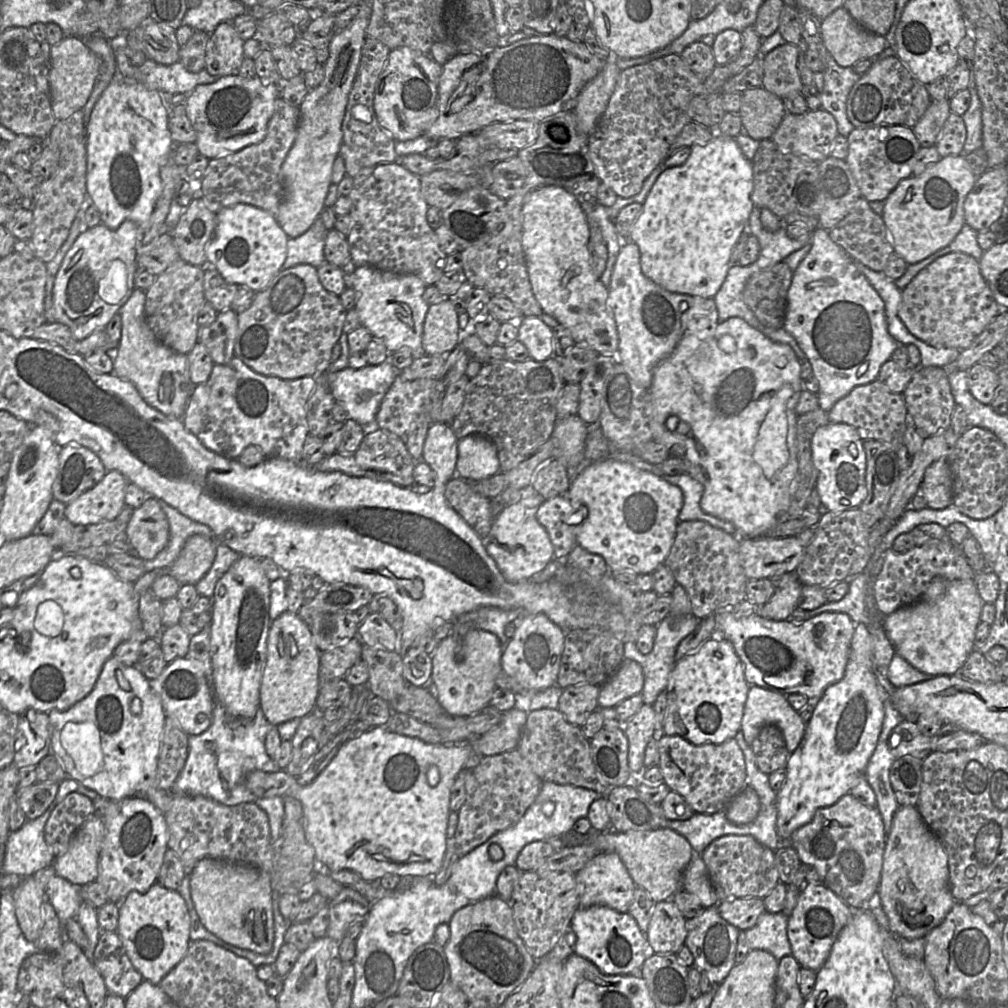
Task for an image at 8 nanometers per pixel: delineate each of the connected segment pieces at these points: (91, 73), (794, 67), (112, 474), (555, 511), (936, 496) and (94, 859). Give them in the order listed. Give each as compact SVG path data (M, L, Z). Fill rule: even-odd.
M66 36L50 49L49 84L52 113L56 121L68 118L85 106L99 73L101 60L86 46L85 40Z
M790 43L769 52L763 58L762 88L781 99L801 92L803 84L798 71L800 54L799 47Z
M107 471L98 484L66 505L65 519L75 525L116 519L126 505L125 489L128 483L119 471Z
M566 496L545 500L537 510L536 518L547 531L554 549L554 559L565 560L577 545L577 534L588 516L588 508L579 502L571 502ZM580 511L583 520L579 524L567 524L567 518Z
M940 458L926 468L918 493L923 495L927 507L932 509L943 509L952 503L952 477L947 458Z
M95 815L89 817L72 837L65 853L54 858L56 874L77 885L95 881L104 836L103 820Z

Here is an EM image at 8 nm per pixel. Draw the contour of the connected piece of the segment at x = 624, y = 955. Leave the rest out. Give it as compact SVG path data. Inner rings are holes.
M601 905L579 907L569 928L576 936L574 953L593 963L605 975L634 975L646 960L645 946L649 944L635 919L627 912L620 913Z

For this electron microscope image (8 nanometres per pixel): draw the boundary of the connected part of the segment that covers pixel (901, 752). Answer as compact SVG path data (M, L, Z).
M904 720L891 732L889 749L896 759L911 756L923 760L932 752L932 737L924 735L916 723Z

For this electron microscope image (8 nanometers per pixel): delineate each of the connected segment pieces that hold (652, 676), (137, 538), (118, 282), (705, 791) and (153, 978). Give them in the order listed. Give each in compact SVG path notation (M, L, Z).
M694 614L685 616L668 615L657 625L657 634L654 646L650 653L642 654L636 647L636 642L628 641L624 643L624 659L634 660L639 663L643 669L644 685L641 692L643 702L653 705L658 695L666 690L669 675L676 663L675 654L679 643L692 633L699 624L699 620Z
M148 496L140 507L134 509L126 525L125 535L132 552L144 561L154 559L166 548L170 537L169 522L155 497Z
M125 220L116 230L103 223L87 228L65 254L53 286L53 307L57 323L66 325L76 340L96 329L105 329L135 289L138 226Z
M663 735L658 740L658 750L664 783L670 790L679 793L696 813L713 814L725 810L730 801L746 787L744 755L734 738L722 743L693 744L679 735Z
M154 883L147 892L129 892L119 903L117 933L133 966L144 980L158 985L184 957L190 942L190 915L177 890Z

